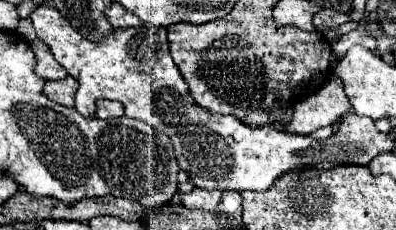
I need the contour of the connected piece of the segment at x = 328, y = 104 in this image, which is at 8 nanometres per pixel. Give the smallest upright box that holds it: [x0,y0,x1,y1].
[285,74,351,134]

